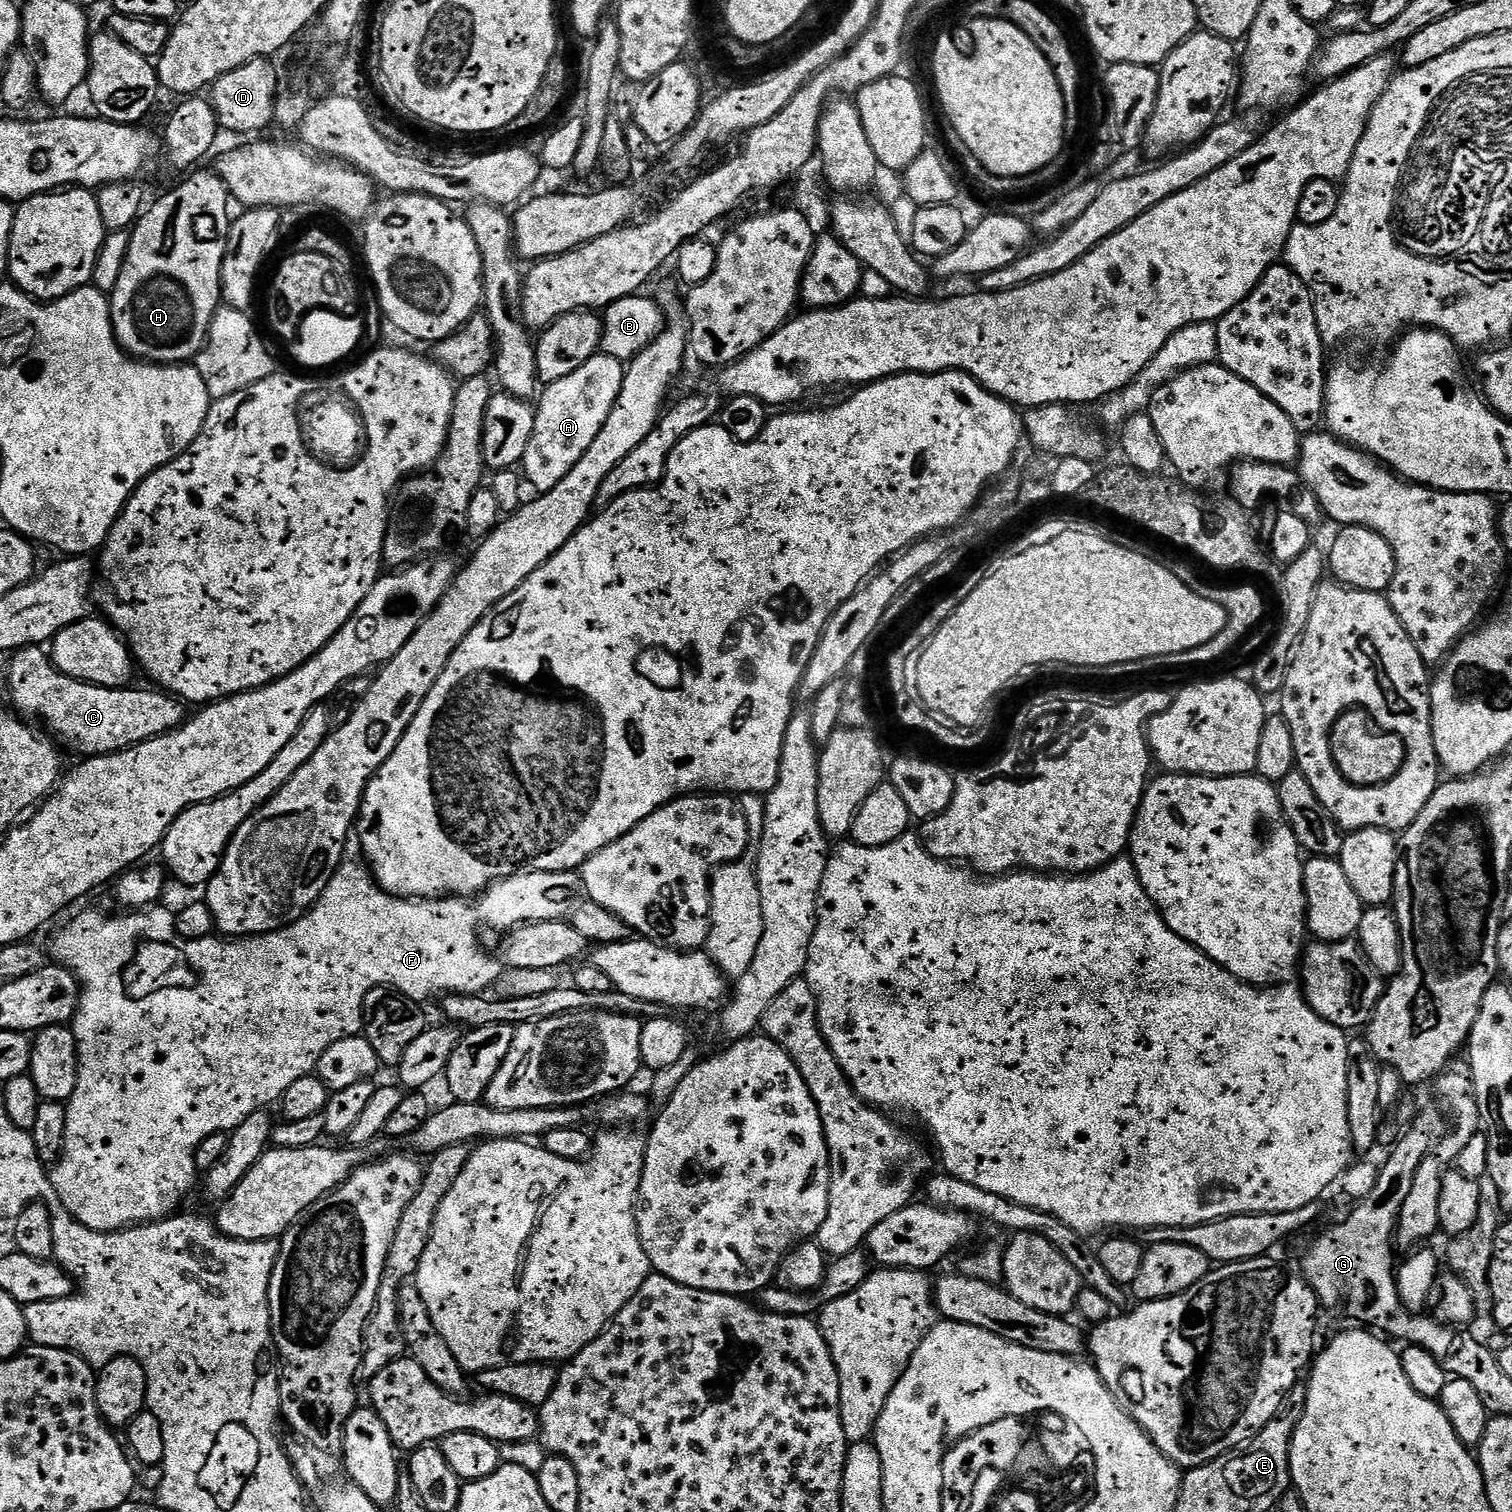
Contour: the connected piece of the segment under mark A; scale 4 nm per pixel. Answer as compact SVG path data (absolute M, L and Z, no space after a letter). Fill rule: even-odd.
M597 354L591 356L574 374L566 378L558 378L554 383L547 385L539 393L538 403L535 405L536 421L534 422L534 434L530 434L530 446L526 446L526 454L522 461L522 476L529 485L536 487L537 493L549 492L570 474L570 470L590 450L590 442L598 438L598 430L606 426L606 418L610 418L610 410L618 402L618 394L622 390L625 365L613 356Z

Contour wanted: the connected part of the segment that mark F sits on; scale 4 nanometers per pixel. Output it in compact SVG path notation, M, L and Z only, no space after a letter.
M344 862L344 863L341 863L341 866L340 866L340 869L338 869L338 870L337 870L337 871L336 871L336 873L335 873L335 874L334 874L334 878L330 878L330 882L329 882L329 883L328 883L328 885L327 885L327 886L326 886L326 890L325 890L325 891L324 891L324 892L323 892L323 893L322 893L322 894L321 894L321 896L320 896L320 897L319 897L319 898L318 898L318 902L317 902L317 903L316 903L316 905L315 905L315 906L314 906L314 907L312 907L312 908L311 908L311 910L309 910L309 911L308 911L308 913L307 913L307 914L306 914L306 915L305 915L305 916L303 916L303 918L302 918L302 919L301 919L301 920L299 920L299 921L298 921L298 922L294 922L294 923L293 923L293 924L291 924L291 925L290 925L290 926L286 926L286 927L285 927L285 928L279 928L279 930L278 930L278 931L277 931L277 932L267 932L267 933L266 933L266 934L262 934L262 935L261 935L261 936L250 936L250 937L247 937L247 938L213 938L213 937L212 937L212 936L207 936L207 937L206 937L206 938L202 938L202 939L201 939L201 940L187 940L187 939L186 939L186 938L182 938L182 937L181 937L181 936L179 936L179 935L178 935L178 933L177 933L177 932L176 932L176 917L175 917L175 915L173 915L173 913L172 913L172 912L171 912L171 911L170 911L170 912L169 912L169 913L168 913L168 912L167 912L167 910L166 910L166 909L164 909L164 906L153 906L153 907L150 907L150 908L146 908L146 909L143 909L143 910L132 910L132 911L129 911L129 912L128 912L128 913L127 913L127 914L120 914L120 915L124 915L124 916L103 916L103 914L102 914L102 913L100 913L100 912L84 912L84 913L82 913L82 914L81 914L81 916L76 916L76 917L74 917L74 918L73 918L73 920L72 920L72 921L70 921L70 922L69 922L69 924L68 924L68 925L66 925L66 926L65 926L65 928L64 928L64 929L62 929L62 930L61 930L61 932L60 932L60 933L58 933L58 934L57 934L57 936L56 936L56 937L54 937L54 938L53 938L53 940L52 940L52 952L51 952L51 948L50 948L50 956L51 956L51 959L52 959L52 960L53 960L53 961L55 961L55 963L57 963L57 964L59 964L59 965L60 965L60 967L61 967L61 968L68 968L68 969L69 969L69 970L71 970L71 971L72 971L72 972L75 972L75 973L76 973L76 978L77 978L77 980L79 980L79 981L80 981L80 987L81 987L81 989L82 989L82 991L81 991L81 993L80 993L80 1007L79 1007L79 1008L77 1008L77 1009L76 1009L76 1015L75 1015L75 1017L74 1017L74 1019L73 1019L73 1020L72 1020L72 1021L71 1021L71 1024L70 1024L70 1027L71 1027L71 1030L72 1030L72 1032L73 1032L73 1034L75 1034L75 1036L76 1036L76 1041L78 1041L78 1043L79 1043L79 1044L80 1044L80 1070L79 1070L79 1072L78 1072L78 1086L77 1086L77 1087L76 1087L76 1090L75 1090L75 1092L74 1092L74 1094L73 1094L73 1095L72 1095L72 1099L71 1099L71 1100L69 1100L69 1101L67 1101L67 1104L66 1104L66 1107L67 1107L67 1109L68 1109L68 1117L67 1117L67 1118L66 1118L66 1146L65 1146L65 1147L64 1147L64 1153L63 1153L63 1154L61 1154L61 1156L60 1156L60 1161L59 1161L59 1162L58 1162L58 1163L57 1163L57 1164L56 1164L56 1165L54 1165L54 1167L53 1167L53 1168L52 1168L52 1169L51 1169L51 1172L50 1172L50 1179L51 1179L51 1182L52 1182L52 1185L53 1185L53 1186L54 1186L54 1190L55 1190L55 1191L56 1191L56 1193L57 1193L57 1194L58 1194L58 1198L62 1198L62 1206L66 1206L66 1210L67 1210L67 1211L68 1211L68 1213L70 1213L70 1215L71 1215L71 1216L72 1216L72 1217L74 1217L74 1219L76 1219L76 1220L77 1220L77 1221L78 1221L78 1222L82 1222L82 1226L86 1226L86 1227L87 1227L87 1228L89 1228L89 1229L90 1229L90 1230L94 1230L94 1231L95 1231L95 1232L123 1232L123 1231L124 1231L124 1229L126 1229L126 1228L135 1228L135 1227L137 1227L137 1226L139 1226L139 1225L141 1225L141 1224L151 1224L151 1223L153 1223L153 1222L155 1222L155 1221L157 1221L157 1220L166 1220L166 1219L168 1219L168 1217L170 1217L170 1216L175 1216L175 1215L177 1215L177 1213L179 1213L179 1212L180 1212L180 1211L181 1211L181 1208L180 1208L180 1203L182 1203L182 1202L183 1202L183 1200L184 1200L184 1199L186 1199L186 1198L187 1198L187 1196L188 1196L188 1191L190 1191L190 1190L191 1190L191 1188L192 1188L192 1187L194 1187L194 1186L195 1186L195 1184L196 1184L196 1187L197 1187L197 1184L198 1184L198 1173L197 1173L197 1170L196 1170L196 1151L197 1151L197 1150L198 1150L198 1146L199 1146L199 1145L200 1145L200 1144L201 1144L201 1142L202 1142L202 1141L204 1141L204 1140L205 1140L205 1139L206 1139L206 1138L210 1138L210 1137L211 1137L211 1136L213 1136L213 1135L214 1135L214 1134L218 1134L218 1133L219 1133L219 1132L222 1132L222 1133L225 1133L225 1134L231 1134L231 1133L233 1133L233 1132L235 1132L235 1131L236 1131L236 1127L237 1127L237 1126L239 1126L239 1124L241 1124L241 1123L242 1123L242 1122L246 1122L246 1118L250 1118L250 1114L254 1114L254 1113L255 1113L255 1112L259 1112L259 1111L261 1111L261 1110L264 1110L264 1109L267 1109L267 1108L268 1108L268 1107L269 1107L269 1106L272 1106L272 1105L268 1105L268 1104L272 1104L272 1103L274 1103L274 1102L275 1102L275 1100L276 1100L276 1103L277 1103L277 1101L279 1101L279 1100L280 1100L280 1099L281 1099L281 1098L283 1098L283 1097L284 1097L284 1095L285 1095L285 1094L286 1094L286 1090L290 1090L290 1086L291 1086L291 1085L292 1085L292 1083L294 1083L294 1082L298 1082L298 1078L302 1078L302 1077L303 1077L303 1076L311 1076L311 1075L313 1075L313 1073L315 1073L315 1070L316 1070L316 1063L317 1063L317 1062L319 1062L319 1060L320 1060L320 1059L321 1059L321 1058L322 1058L322 1054L326 1054L326 1050L330 1050L330 1046L331 1046L331 1045L332 1045L332 1044L333 1044L333 1043L334 1043L334 1042L338 1042L338 1041L339 1041L339 1040L341 1040L341 1039L342 1039L342 1038L346 1038L346 1037L347 1037L347 1036L358 1036L358 1035L361 1035L361 1033L363 1033L363 1030L364 1030L364 999L365 999L365 998L366 998L366 994L370 994L370 990L374 990L374 989L375 989L375 988L383 988L383 987L385 987L385 986L387 986L387 987L390 987L390 988L397 988L397 989L398 989L398 990L399 990L399 992L401 992L401 993L402 993L402 994L406 994L406 995L407 995L407 996L409 996L409 998L410 998L410 999L411 999L411 1000L415 1000L415 1001L417 1001L417 1002L425 1002L425 1001L424 1001L424 1000L428 1000L428 999L430 999L430 998L431 998L431 996L436 996L436 995L438 995L438 996L437 996L437 997L439 997L439 996L440 996L440 995L441 995L441 994L451 994L451 995L453 995L453 996L479 996L479 995L481 995L481 994L484 994L484 993L487 993L487 992L488 992L488 991L489 991L489 989L491 989L491 987L492 987L492 983L493 983L493 982L495 982L495 981L496 981L496 980L497 980L497 978L498 978L498 977L499 977L499 976L500 976L500 973L501 973L501 971L502 971L502 964L501 964L501 961L500 961L500 960L499 960L499 959L497 959L497 957L496 957L496 956L495 956L495 955L493 955L493 953L492 953L492 956L493 956L493 957L492 957L492 956L491 956L491 954L490 954L490 953L488 953L488 952L487 952L487 950L486 950L486 949L484 949L484 948L483 948L483 946L482 946L482 945L480 945L480 940L479 940L479 938L478 938L478 937L476 937L476 931L478 931L478 930L479 930L479 928L480 928L480 927L482 927L482 926L483 926L483 924L489 924L489 926L490 926L490 927L492 927L492 928L504 928L504 929L503 929L503 930L511 930L511 929L514 929L514 928L519 928L519 927L520 927L520 925L522 925L522 924L534 924L534 923L536 923L536 921L537 921L537 920L564 920L564 919L565 919L565 917L567 917L567 916L568 916L568 915L569 915L569 913L571 913L571 912L572 912L572 911L573 911L573 908L574 908L574 905L575 905L575 904L576 904L576 903L577 903L577 900L578 900L578 897L576 897L576 895L578 895L578 894L579 894L579 895L581 895L581 892L582 892L582 881L581 881L581 879L580 879L580 877L579 877L579 875L577 875L577 873L576 873L576 872L575 872L575 871L570 871L570 872L521 872L521 873L520 873L520 875L519 875L519 876L512 876L512 877L511 877L511 878L509 878L509 879L508 879L508 880L497 880L497 881L495 881L495 883L493 883L493 884L492 884L492 885L491 885L491 887L489 887L489 888L488 888L488 889L487 889L487 891L485 891L485 892L484 892L484 893L483 893L483 895L481 895L481 896L480 896L480 897L479 897L479 899L477 899L477 900L476 900L476 901L475 901L475 902L469 902L469 901L468 901L468 900L467 900L467 899L464 899L464 898L433 898L433 899L431 899L431 900L413 900L413 899L411 899L411 898L401 898L401 897L399 897L399 896L391 896L391 895L390 895L390 893L389 893L389 892L384 892L384 891L382 891L382 889L381 889L381 888L380 888L380 885L379 885L379 884L377 884L377 882L376 882L376 878L375 878L375 876L373 876L373 875L372 875L372 873L371 873L371 871L369 871L369 869L368 869L368 868L367 868L367 867L365 867L365 865L364 865L364 864L363 864L363 863L360 863L360 864L361 864L361 865L360 865L360 864L348 864L348 863L349 863L349 862Z

